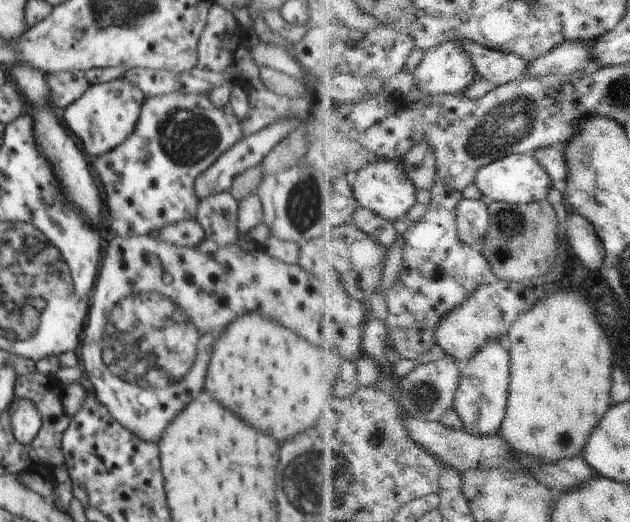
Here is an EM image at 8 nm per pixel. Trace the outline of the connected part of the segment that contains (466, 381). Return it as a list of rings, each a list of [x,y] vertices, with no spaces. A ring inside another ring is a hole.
[[[491,340],[463,370],[454,408],[461,414],[464,428],[481,437],[501,433],[512,392],[512,352],[507,351],[499,340]]]

